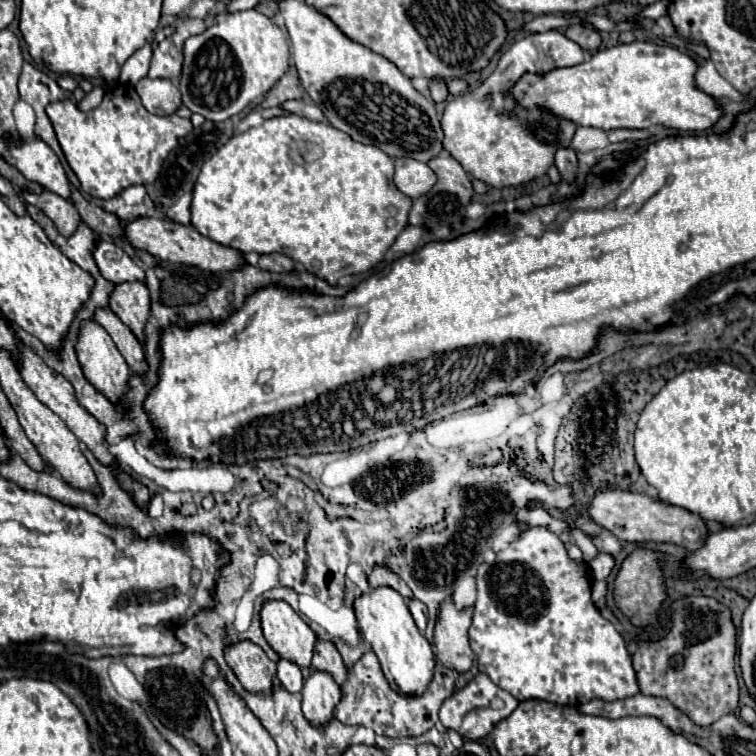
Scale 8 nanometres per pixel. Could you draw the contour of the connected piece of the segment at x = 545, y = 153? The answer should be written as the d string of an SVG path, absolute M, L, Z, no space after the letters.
M559 30L529 33L517 40L499 60L495 72L475 90L447 102L441 128L445 132L443 148L477 180L495 186L529 184L547 174L559 148L569 148L577 124L545 108L523 108L511 96L513 84L525 74L547 74L555 68L577 66L583 62L583 50Z

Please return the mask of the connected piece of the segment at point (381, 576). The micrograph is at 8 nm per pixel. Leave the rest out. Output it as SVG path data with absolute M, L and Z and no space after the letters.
M375 564L373 570L369 572L369 586L391 586L399 594L403 594L405 598L411 598L411 590L401 580L401 576L397 576L387 566L381 566L381 564Z

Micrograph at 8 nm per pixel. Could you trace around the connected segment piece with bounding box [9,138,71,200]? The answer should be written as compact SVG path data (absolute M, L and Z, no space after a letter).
M39 138L25 142L21 140L19 146L11 146L9 154L15 158L17 170L31 182L41 184L43 188L59 194L65 200L71 200L71 186L67 174L55 156L55 152L45 146Z

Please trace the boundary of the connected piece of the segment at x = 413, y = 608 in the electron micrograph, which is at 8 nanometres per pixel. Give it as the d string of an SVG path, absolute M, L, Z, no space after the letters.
M413 598L413 600L409 602L409 612L411 612L417 628L423 632L425 626L427 626L427 606L425 606L423 602L419 602L417 598Z

